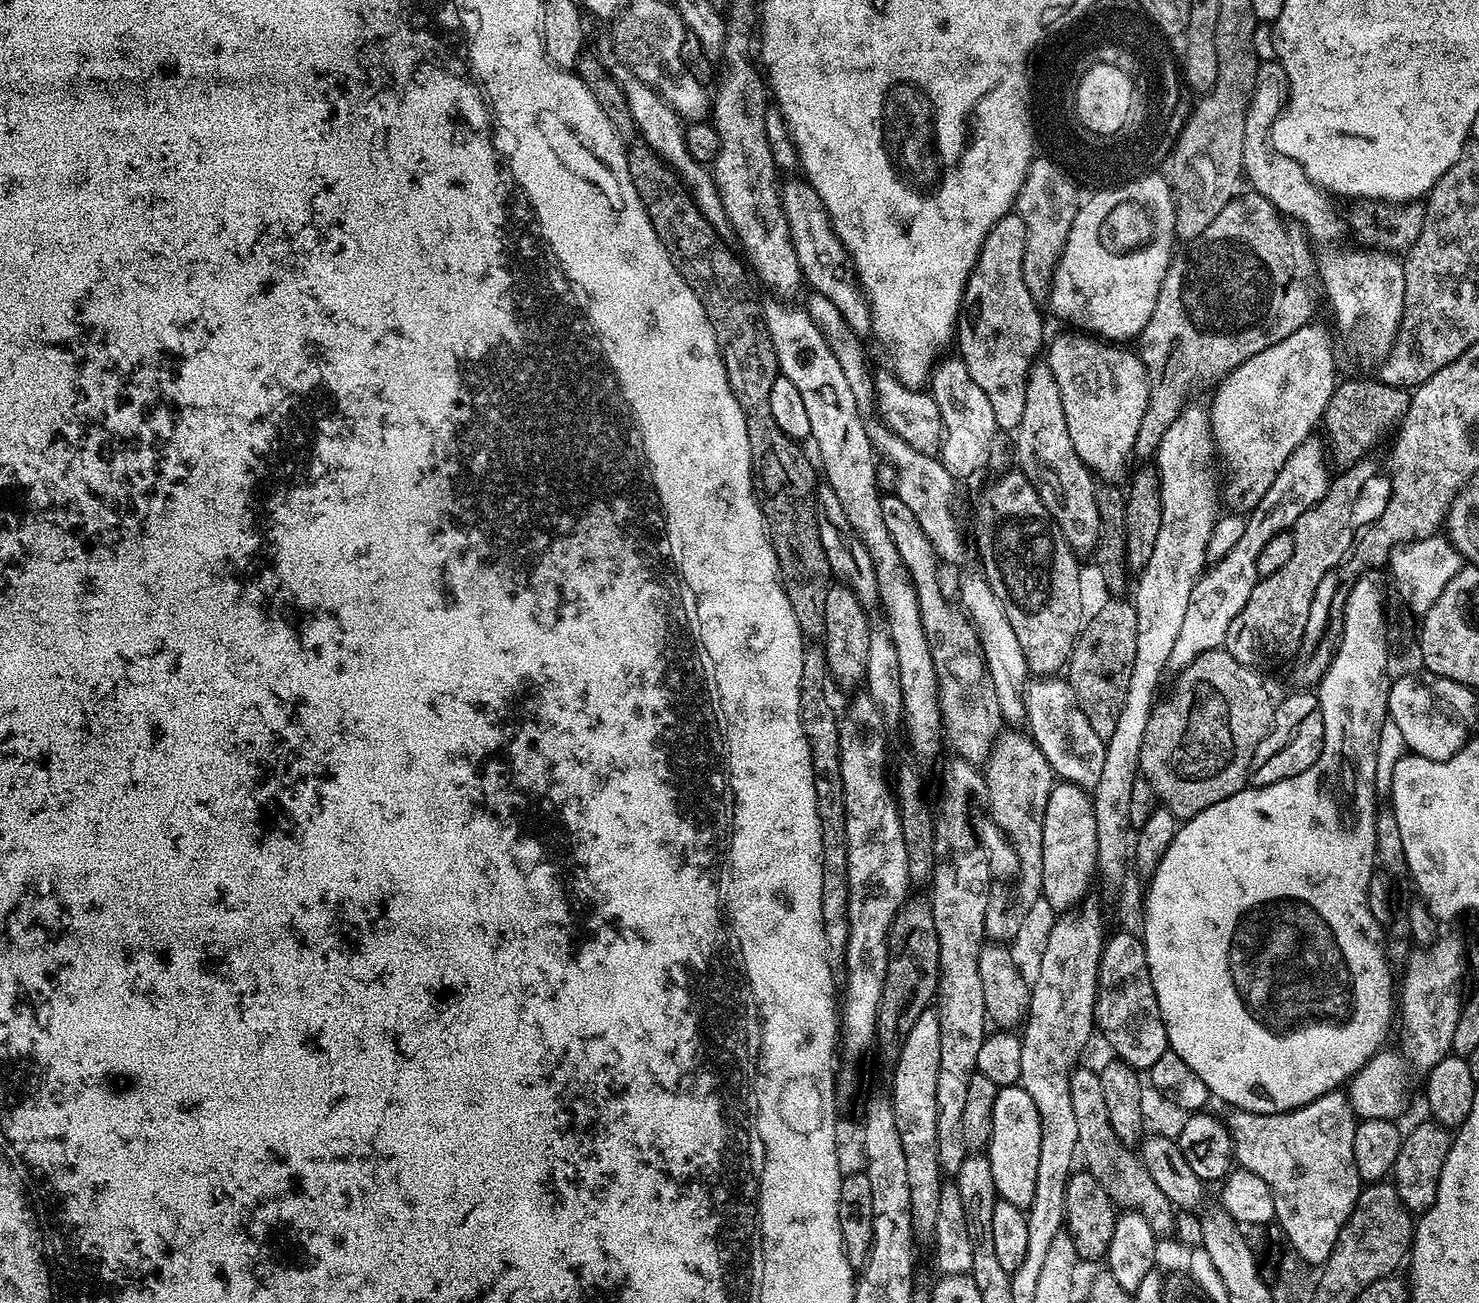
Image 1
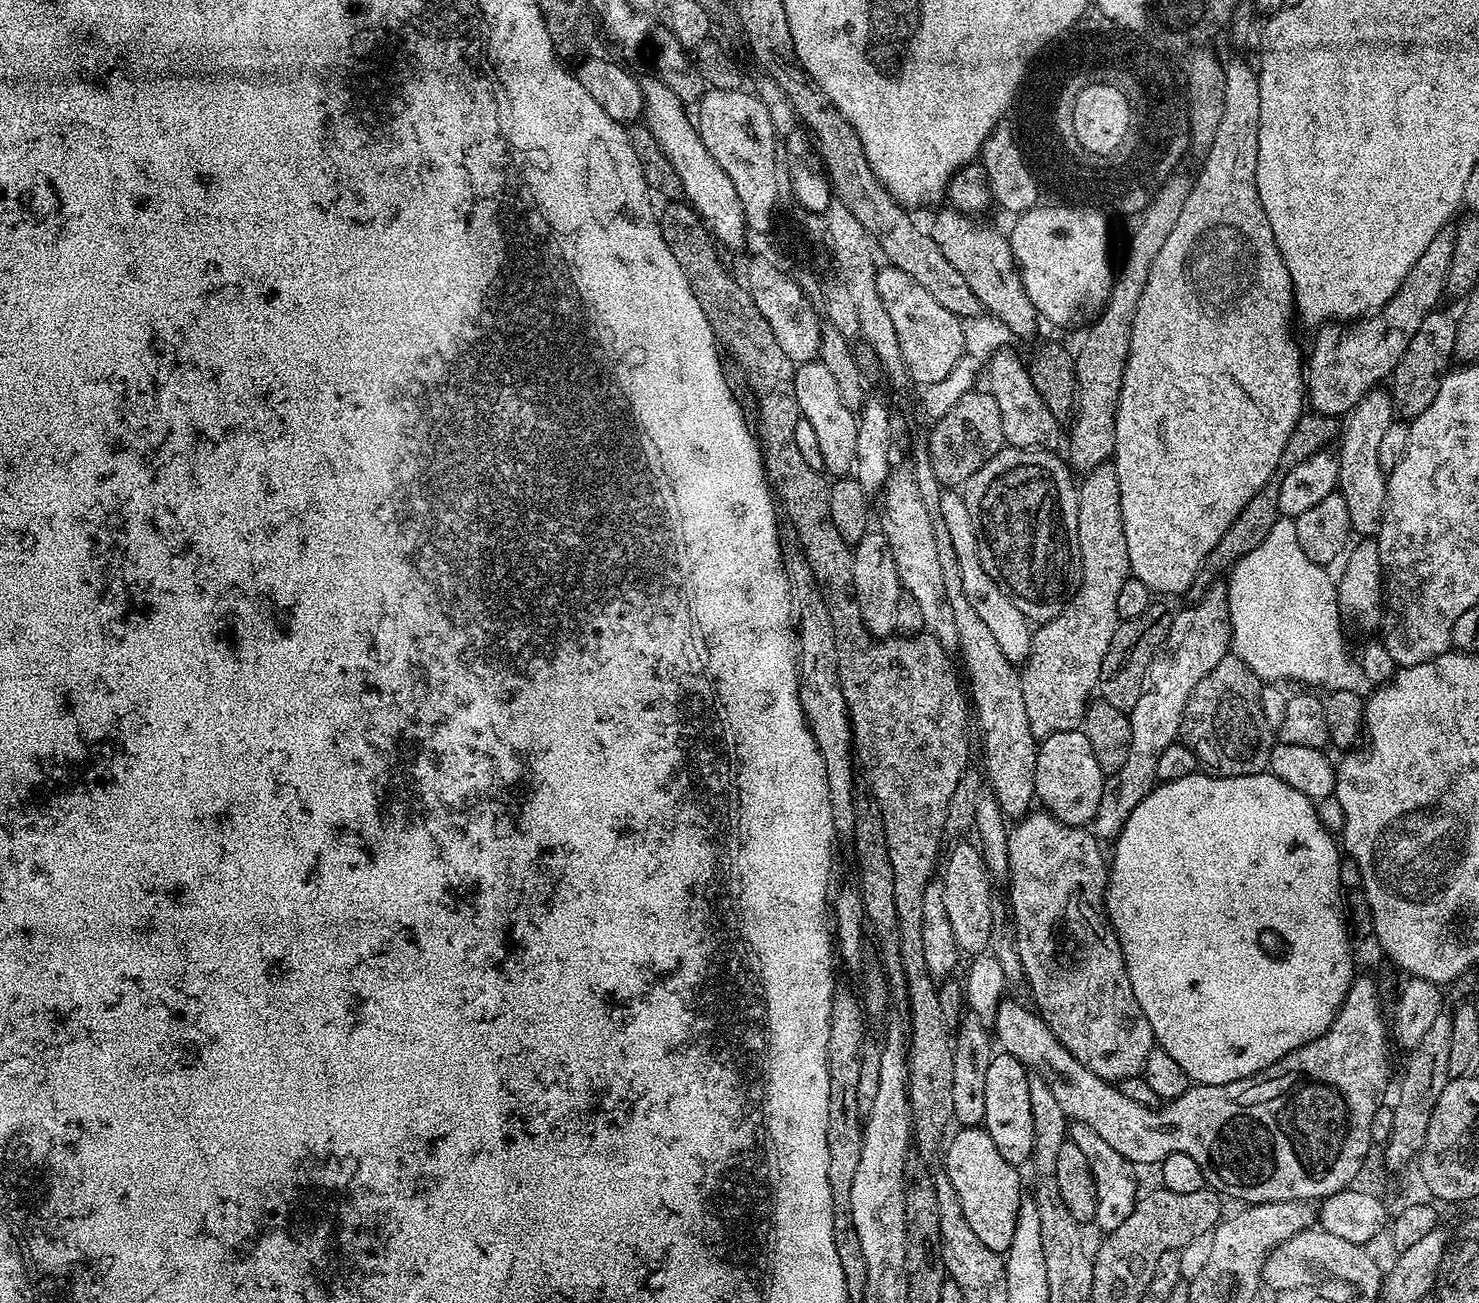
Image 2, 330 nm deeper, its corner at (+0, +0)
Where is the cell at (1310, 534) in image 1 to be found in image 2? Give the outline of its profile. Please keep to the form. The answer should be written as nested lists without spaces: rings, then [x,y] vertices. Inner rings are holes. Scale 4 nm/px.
[[[1434,310],[1418,326],[1418,334],[1410,338],[1410,346],[1406,346],[1406,354],[1402,354],[1402,362],[1392,372],[1390,377],[1390,395],[1393,405],[1407,418],[1415,418],[1434,402],[1434,394],[1438,394],[1440,383],[1444,375],[1449,372],[1450,365],[1454,360],[1456,350],[1456,326],[1458,323],[1457,313],[1440,312]]]

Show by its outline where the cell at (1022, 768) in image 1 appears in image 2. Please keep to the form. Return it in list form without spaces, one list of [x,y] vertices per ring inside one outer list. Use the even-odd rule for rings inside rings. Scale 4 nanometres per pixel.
[[[1115,463],[1099,464],[1079,481],[1078,491],[1078,550],[1080,570],[1068,605],[1052,620],[1045,620],[1031,633],[1032,652],[1020,672],[1022,699],[1026,706],[1030,730],[1036,738],[1059,732],[1071,732],[1081,727],[1084,712],[1097,691],[1104,671],[1104,659],[1112,645],[1116,628],[1121,622],[1118,614],[1118,593],[1122,582],[1130,579],[1126,530],[1122,522],[1122,498],[1118,490]]]

